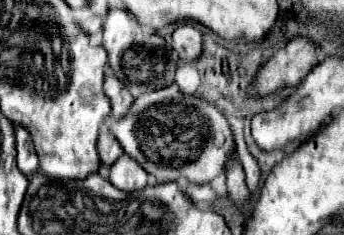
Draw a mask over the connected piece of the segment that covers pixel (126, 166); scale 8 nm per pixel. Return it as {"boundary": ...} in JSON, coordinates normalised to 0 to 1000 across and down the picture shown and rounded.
{"boundary":[[[375,660],[346,668],[328,702],[323,702],[323,745],[317,770],[352,804],[352,813],[410,813],[427,787],[427,728],[392,694],[392,677],[381,677]]]}

